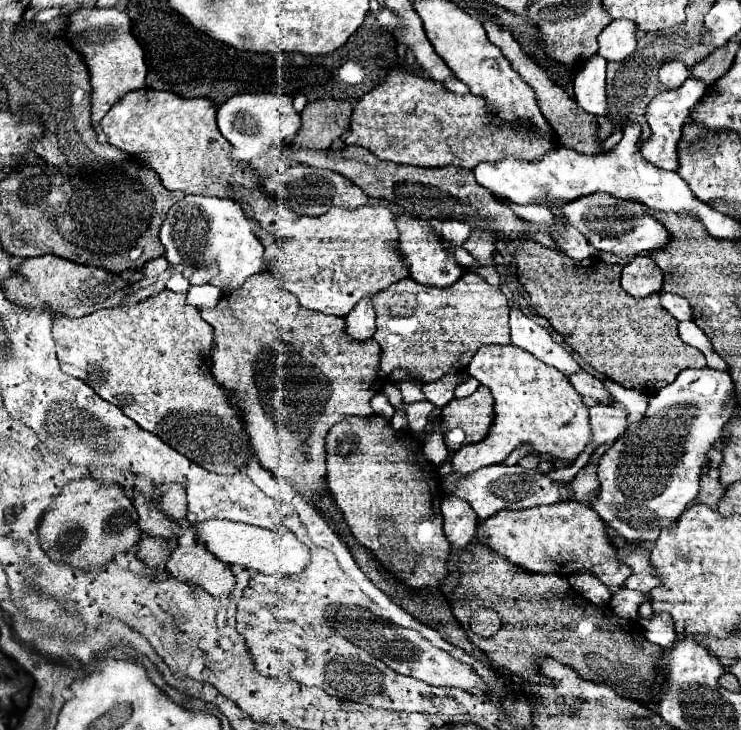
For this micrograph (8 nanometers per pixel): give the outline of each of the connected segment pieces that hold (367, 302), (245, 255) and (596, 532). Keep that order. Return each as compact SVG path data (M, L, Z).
M364 297L346 317L346 333L356 341L368 341L372 339L376 331L374 311L372 311L372 299Z
M186 195L170 207L168 217L160 227L160 241L166 247L164 257L172 265L204 267L214 261L218 275L212 277L210 283L224 293L240 287L250 275L262 271L264 247L254 233L254 221L250 221L242 207L232 199Z
M560 501L524 511L500 511L484 523L486 545L510 563L532 573L556 573L568 577L578 571L594 573L606 587L618 591L630 575L630 567L618 563L616 549L606 539L604 521L588 505Z

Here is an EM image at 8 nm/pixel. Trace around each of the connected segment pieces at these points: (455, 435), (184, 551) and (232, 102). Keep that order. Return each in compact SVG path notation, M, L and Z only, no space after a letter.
M478 387L466 399L452 399L442 407L442 431L450 452L462 445L482 441L494 421L494 399L488 387Z
M198 541L190 547L176 547L166 563L166 569L174 579L198 585L214 597L224 597L234 587L230 565L218 561Z
M244 93L234 95L218 109L218 129L232 143L232 159L252 161L264 155L272 145L288 143L300 127L300 113L292 107L292 97L280 93Z

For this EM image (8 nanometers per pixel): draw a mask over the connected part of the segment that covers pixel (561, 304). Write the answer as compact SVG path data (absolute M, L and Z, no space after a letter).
M346 145L340 151L306 151L306 149L288 149L288 157L304 163L304 165L312 165L318 169L328 169L328 171L336 171L344 177L348 177L354 185L358 185L370 199L380 199L380 201L390 201L396 207L408 209L412 215L422 217L426 221L446 221L446 219L454 219L454 221L464 221L470 225L470 229L486 229L490 233L496 235L496 239L508 239L508 251L516 255L516 273L518 273L518 281L522 283L522 287L526 289L526 293L530 295L530 303L536 309L536 313L540 317L546 317L556 333L564 339L566 345L572 347L572 351L576 351L594 371L598 371L600 375L628 387L628 389L636 389L648 397L652 397L658 389L670 385L676 375L688 367L704 367L706 359L704 355L686 345L680 335L678 335L678 321L660 305L660 293L652 293L650 297L632 297L628 295L622 285L620 285L620 275L624 265L628 265L628 259L622 259L620 263L608 265L604 261L600 261L598 257L588 257L582 263L574 261L572 257L568 257L566 253L552 249L552 247L544 247L540 243L536 243L530 235L532 223L520 219L518 215L514 215L514 211L506 205L500 203L500 199L496 199L486 187L480 187L476 183L476 177L472 175L472 169L462 169L462 167L434 167L434 169L420 169L414 165L398 165L392 161L382 161L376 155L372 155L368 149L364 147L356 147L356 145Z

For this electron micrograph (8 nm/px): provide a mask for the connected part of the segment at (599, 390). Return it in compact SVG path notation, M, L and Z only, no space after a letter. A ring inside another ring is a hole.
M580 371L580 373L576 373L576 375L570 375L568 381L574 385L574 389L576 389L580 395L588 395L588 397L592 397L592 399L598 401L598 403L608 401L608 399L612 397L612 395L604 389L604 385L602 385L600 379L596 379L594 375L590 375L590 373L586 373L586 371Z

